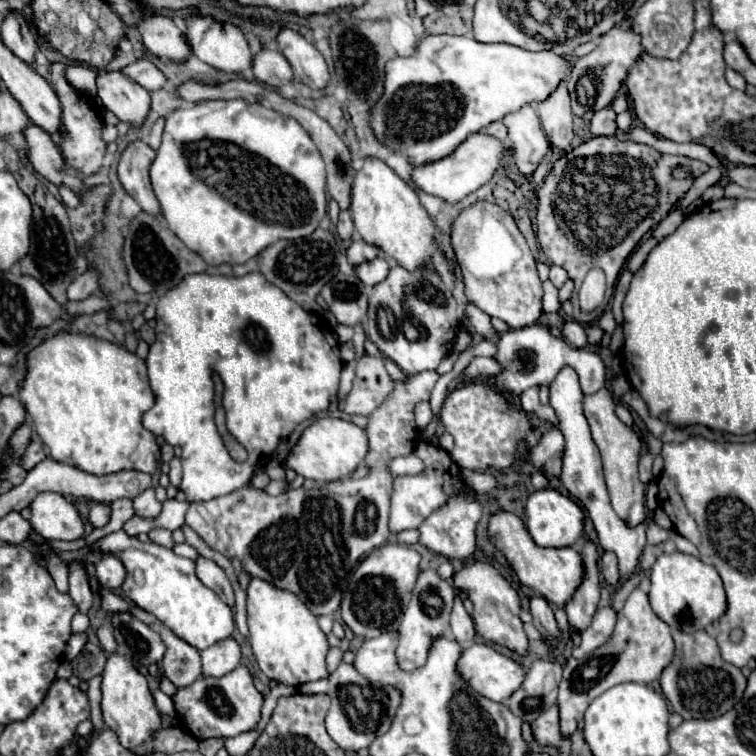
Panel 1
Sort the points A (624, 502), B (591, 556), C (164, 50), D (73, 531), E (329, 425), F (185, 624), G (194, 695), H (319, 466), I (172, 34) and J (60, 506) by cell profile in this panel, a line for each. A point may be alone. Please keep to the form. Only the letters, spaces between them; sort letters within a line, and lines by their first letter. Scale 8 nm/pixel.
A
B
C I
D J
E H
F
G

